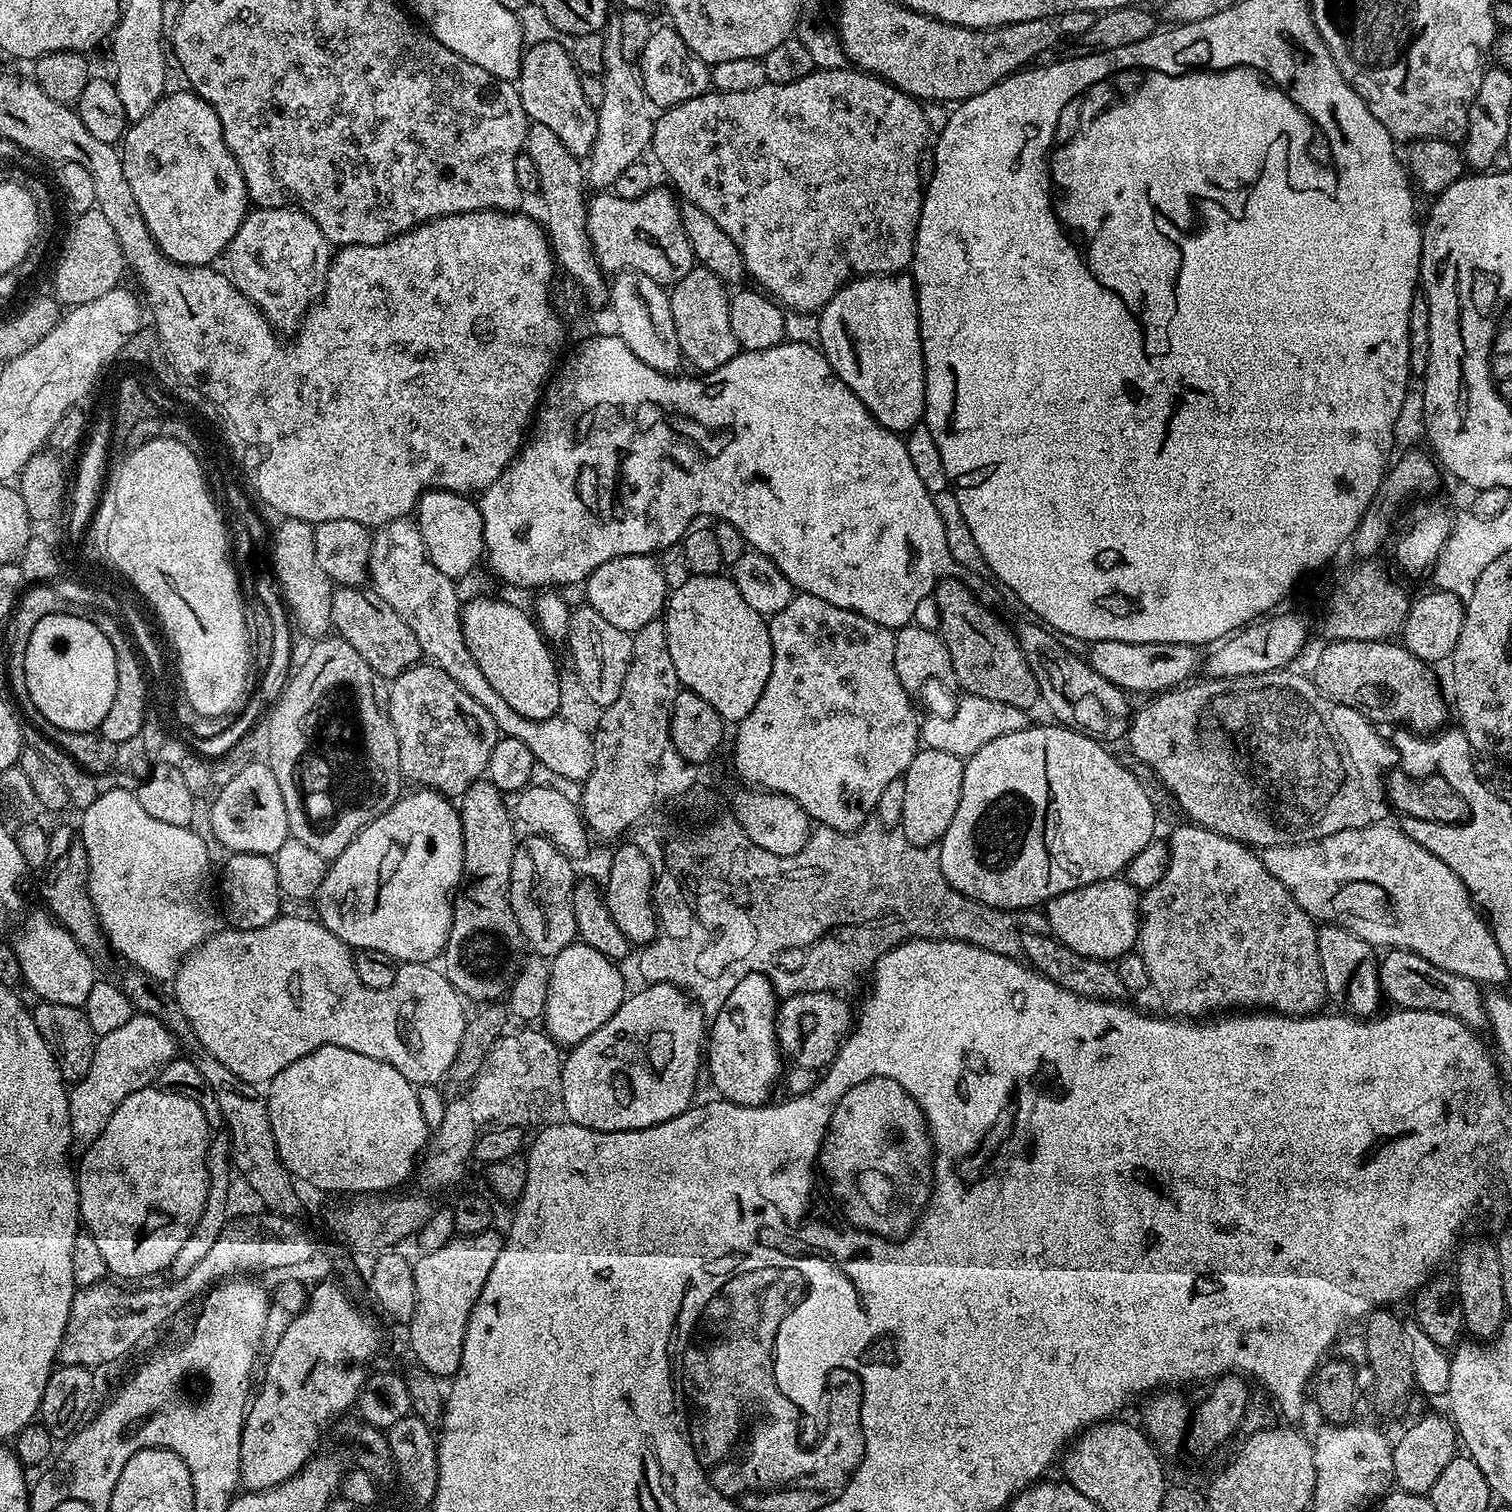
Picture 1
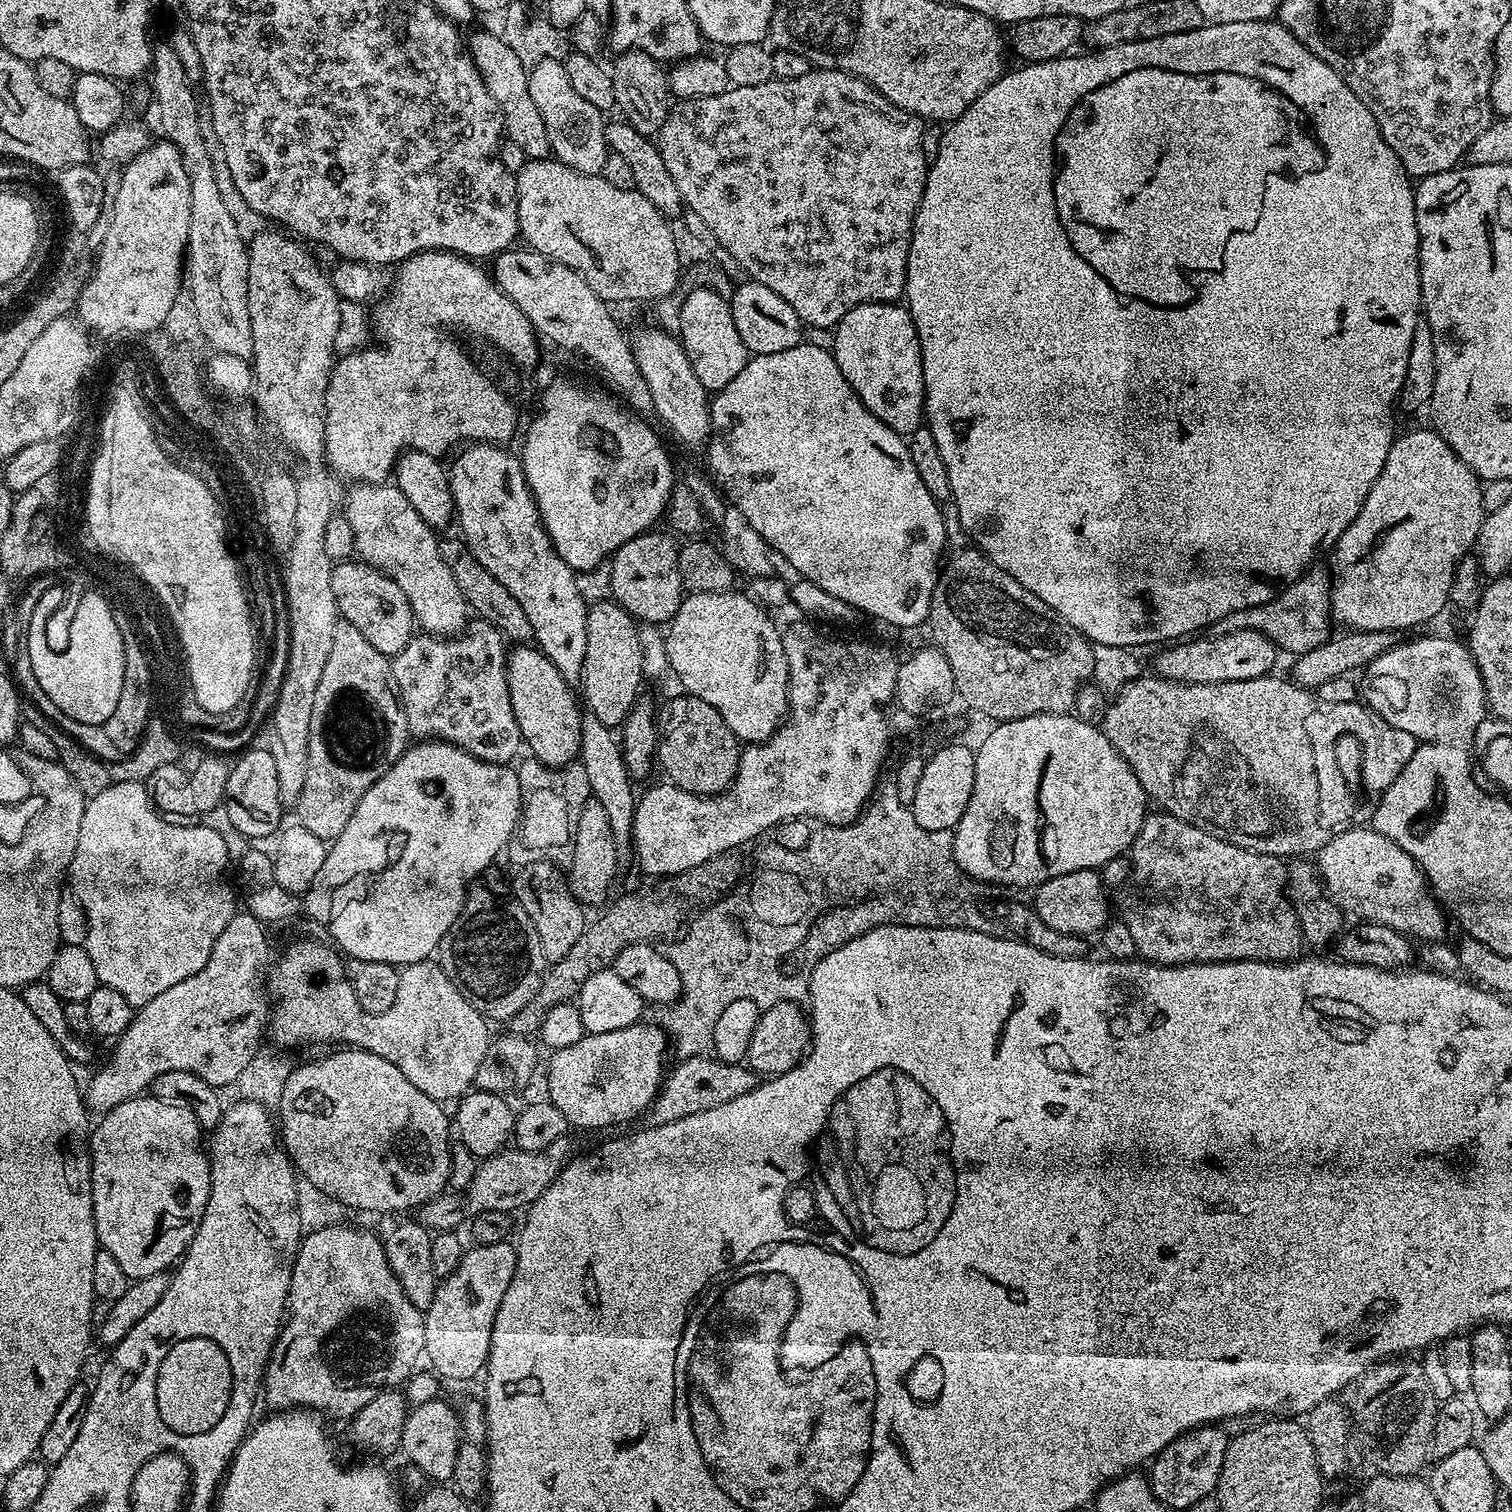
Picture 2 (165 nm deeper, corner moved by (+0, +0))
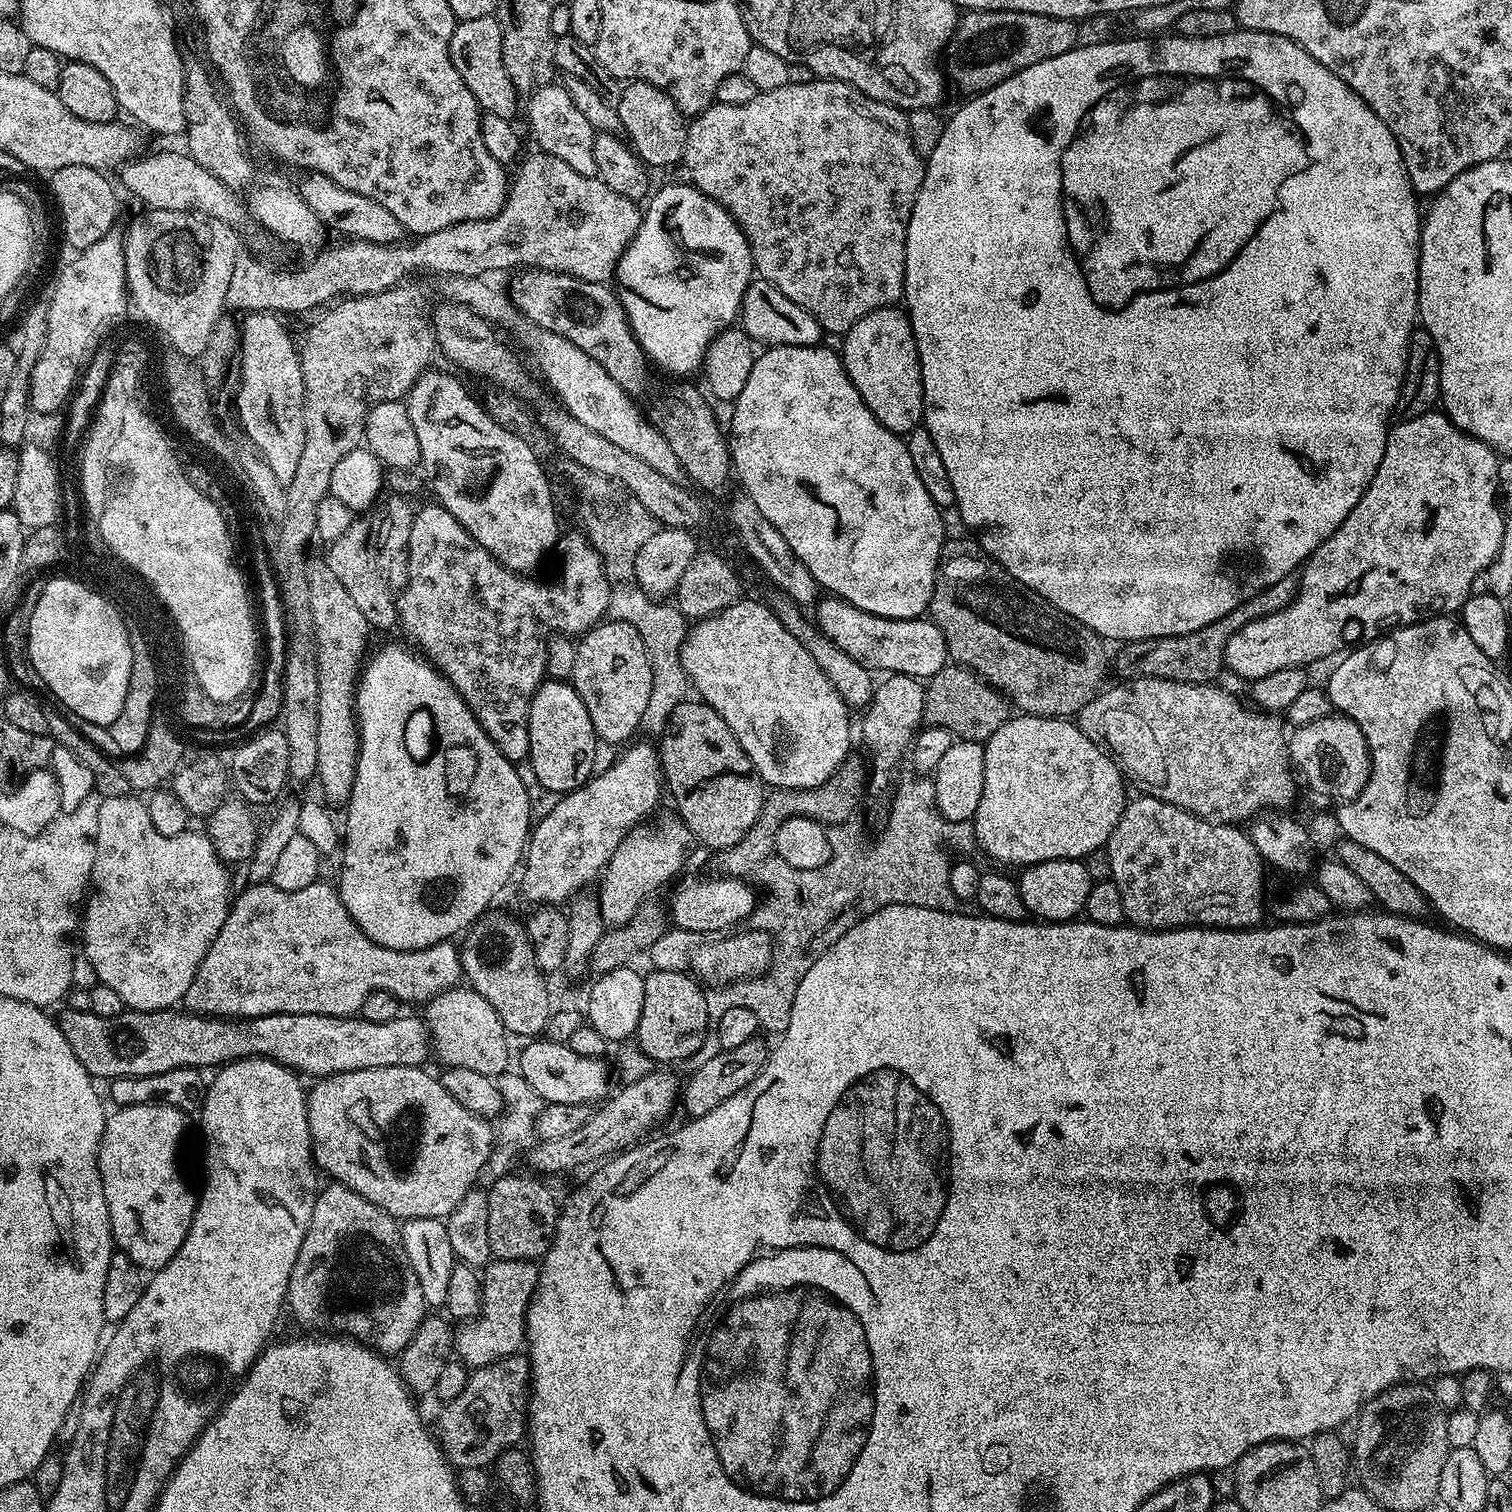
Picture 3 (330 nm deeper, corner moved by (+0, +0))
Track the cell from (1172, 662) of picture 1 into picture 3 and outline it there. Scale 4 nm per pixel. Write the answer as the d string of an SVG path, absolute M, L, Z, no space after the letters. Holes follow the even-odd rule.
M1433 410L1422 414L1418 418L1400 420L1399 423L1389 431L1386 442L1386 454L1382 454L1382 462L1370 482L1370 486L1362 494L1358 506L1350 510L1346 522L1338 526L1338 530L1329 540L1322 542L1318 550L1303 565L1302 583L1295 599L1280 612L1275 612L1269 616L1262 616L1259 620L1250 622L1238 630L1226 642L1224 651L1223 667L1226 666L1236 676L1241 676L1245 682L1251 682L1258 678L1266 678L1266 674L1275 674L1278 670L1287 668L1304 668L1312 664L1315 660L1324 660L1327 656L1332 656L1335 652L1343 653L1353 646L1363 645L1371 642L1385 634L1403 628L1409 624L1419 624L1420 621L1433 616L1445 614L1456 614L1464 607L1469 596L1473 595L1477 587L1476 579L1483 577L1488 571L1488 567L1494 562L1498 550L1502 546L1502 534L1504 533L1505 513L1500 513L1501 505L1498 503L1498 485L1496 483L1496 466L1498 454L1486 442L1474 438L1469 432L1463 432L1456 424L1452 423L1443 411Z

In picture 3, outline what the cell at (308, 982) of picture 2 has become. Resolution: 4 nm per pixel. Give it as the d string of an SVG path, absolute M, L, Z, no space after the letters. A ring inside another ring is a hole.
M471 987L449 988L441 996L429 1000L422 1012L428 1031L432 1033L432 1050L435 1059L441 1060L444 1068L466 1066L466 1070L478 1070L478 1074L497 1078L509 1069L509 1035L504 1023L498 1018L494 1006L473 992Z

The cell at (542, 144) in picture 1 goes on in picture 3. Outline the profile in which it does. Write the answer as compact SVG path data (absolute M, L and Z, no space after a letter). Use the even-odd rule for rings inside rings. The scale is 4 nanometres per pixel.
M491 15L459 21L448 43L450 46L450 62L454 62L454 70L458 70L458 74L462 74L462 82L466 82L470 94L474 94L474 98L480 103L480 107L484 112L493 112L502 118L512 120L515 117L518 93L514 84L510 82L510 74L506 74L506 66L502 66L504 30L501 21L498 22L496 19L495 15Z

